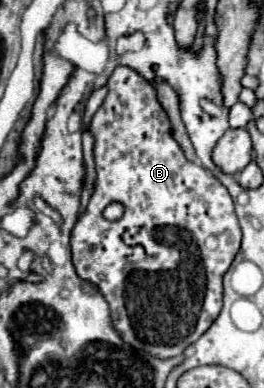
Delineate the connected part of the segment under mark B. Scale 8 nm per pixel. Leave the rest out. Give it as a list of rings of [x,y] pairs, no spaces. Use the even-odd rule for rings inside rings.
[[[117,67],[113,71],[113,75],[109,77],[107,83],[107,97],[103,101],[103,105],[97,109],[97,113],[93,115],[91,123],[89,123],[89,131],[95,139],[93,145],[93,157],[95,157],[95,169],[97,169],[97,183],[95,183],[95,191],[85,207],[85,211],[81,213],[81,217],[77,219],[73,231],[71,231],[71,251],[73,251],[73,265],[77,269],[77,275],[85,281],[91,281],[93,285],[99,287],[99,291],[103,293],[103,297],[107,299],[109,307],[111,307],[111,317],[113,317],[113,325],[119,331],[119,335],[123,337],[125,343],[129,343],[133,349],[137,351],[145,351],[151,353],[153,357],[177,357],[185,351],[187,345],[195,343],[207,329],[209,325],[217,319],[219,311],[221,311],[221,303],[223,303],[223,275],[225,271],[231,267],[239,245],[241,245],[241,229],[239,229],[239,221],[235,217],[235,207],[233,207],[233,199],[227,193],[227,189],[221,185],[221,181],[211,175],[205,167],[195,165],[191,161],[185,159],[183,149],[179,147],[179,143],[173,139],[171,135],[171,121],[163,109],[163,105],[157,101],[157,89],[155,85],[151,85],[143,75],[139,75],[137,71],[133,71],[131,67]],[[111,201],[119,201],[125,205],[125,213],[119,221],[107,221],[103,217],[103,209],[111,203]]]

